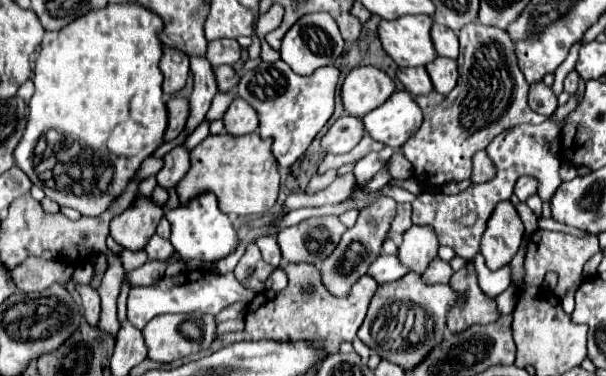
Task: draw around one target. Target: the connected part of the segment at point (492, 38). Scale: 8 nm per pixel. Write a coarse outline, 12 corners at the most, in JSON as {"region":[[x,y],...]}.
{"region":[[465,25],[459,81],[415,97],[401,147],[423,187],[471,175],[499,133],[547,117],[507,31]]}

